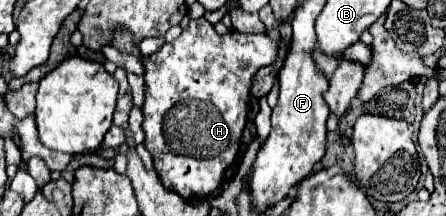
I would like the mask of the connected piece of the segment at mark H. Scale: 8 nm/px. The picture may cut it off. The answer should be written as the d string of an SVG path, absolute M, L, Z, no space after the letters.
M206 18L190 20L190 26L180 34L172 44L164 44L156 54L144 56L132 40L132 32L122 26L114 28L112 46L124 54L134 54L144 64L144 82L146 82L146 98L144 98L144 122L142 130L146 134L144 146L154 156L156 170L160 172L162 184L180 194L186 200L204 198L212 194L222 178L224 170L234 162L242 130L248 118L248 102L250 102L250 84L254 74L262 68L274 64L278 60L278 44L272 42L266 34L240 34L236 30L228 34L218 34L214 26Z

